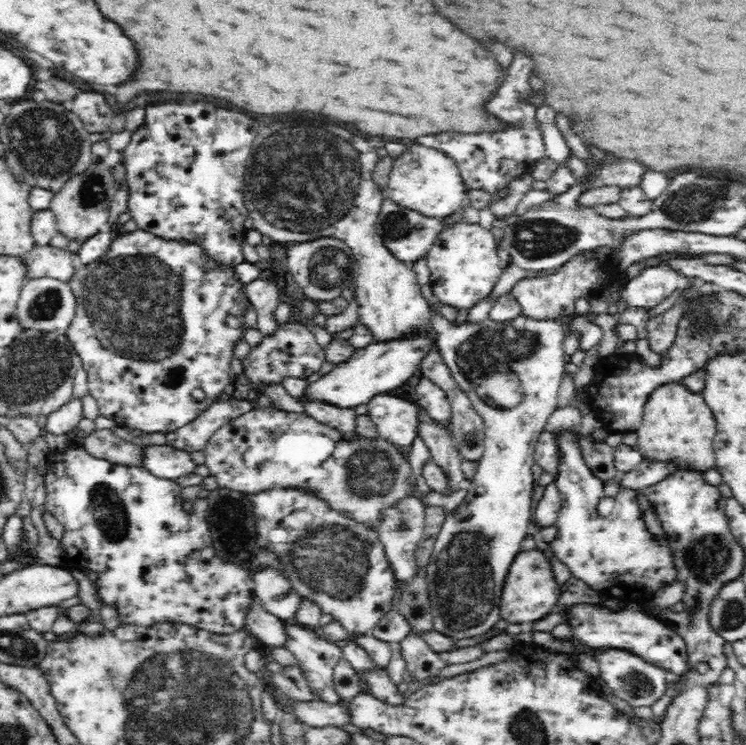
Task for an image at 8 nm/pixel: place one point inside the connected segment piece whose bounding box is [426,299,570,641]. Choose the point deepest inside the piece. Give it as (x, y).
(511, 371)

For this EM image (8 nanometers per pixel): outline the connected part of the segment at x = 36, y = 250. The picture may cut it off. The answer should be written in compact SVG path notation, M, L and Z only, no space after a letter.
M50 244L35 246L25 256L27 278L49 276L68 282L75 273L78 259L70 250L60 249Z

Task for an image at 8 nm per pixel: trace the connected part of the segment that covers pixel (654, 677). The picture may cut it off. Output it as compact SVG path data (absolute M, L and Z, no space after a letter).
M609 649L597 657L600 670L600 678L606 682L617 694L619 699L624 700L630 707L652 706L666 692L666 682L669 672L652 665L640 656L634 655L623 649Z

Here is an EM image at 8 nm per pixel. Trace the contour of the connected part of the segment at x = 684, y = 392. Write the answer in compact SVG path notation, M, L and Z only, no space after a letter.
M680 383L660 386L648 397L643 414L644 420L636 430L638 444L635 446L645 459L682 464L690 468L690 471L702 474L715 468L716 458L712 440L716 434L716 422L700 394L690 392Z

